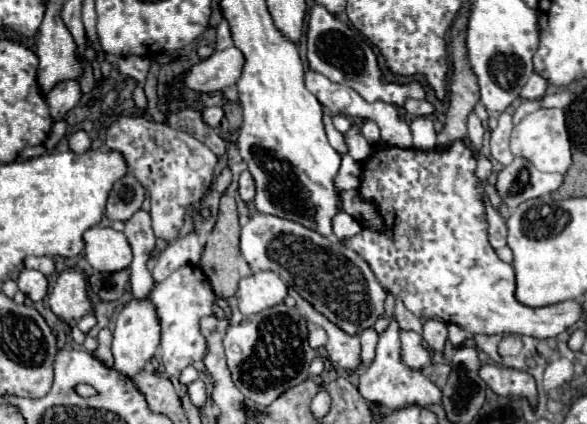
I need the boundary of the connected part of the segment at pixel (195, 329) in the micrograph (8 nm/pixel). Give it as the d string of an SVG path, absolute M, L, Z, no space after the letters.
M187 264L177 268L167 280L159 282L153 292L151 300L159 312L161 320L161 346L159 354L165 366L165 372L171 376L179 376L181 370L205 356L207 344L199 330L199 320L207 314L219 314L215 308L215 292L211 290L211 284L203 270L199 266Z

